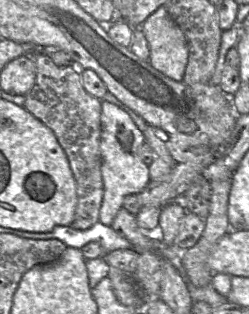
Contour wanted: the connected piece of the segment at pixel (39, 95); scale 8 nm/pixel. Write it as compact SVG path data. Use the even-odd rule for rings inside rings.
M31 50L26 55L36 66L36 80L25 95L23 106L48 126L65 151L76 181L77 205L71 227L85 230L99 221L104 195L101 173L101 101L83 87L76 66L58 66L44 50Z

